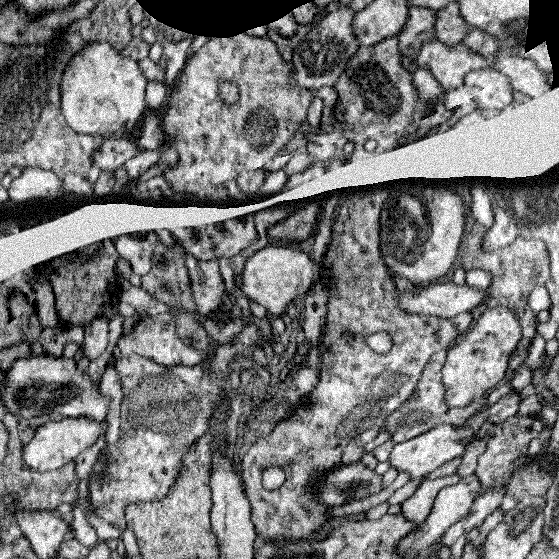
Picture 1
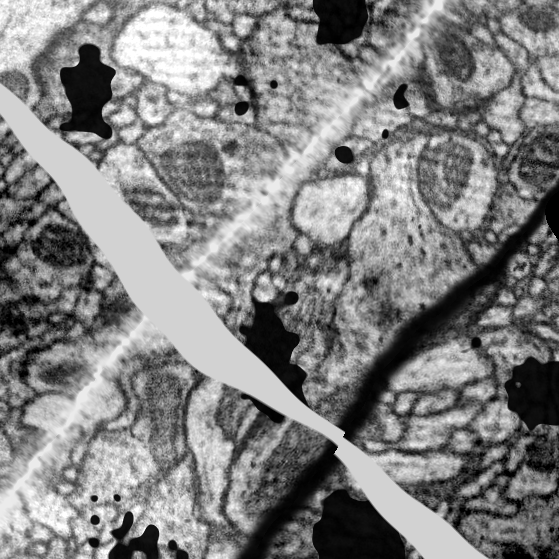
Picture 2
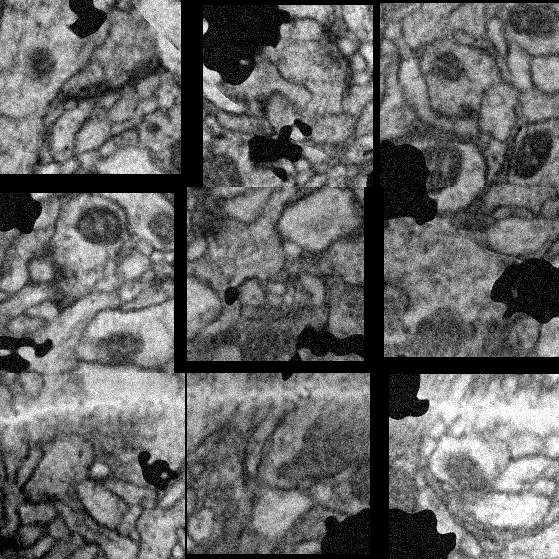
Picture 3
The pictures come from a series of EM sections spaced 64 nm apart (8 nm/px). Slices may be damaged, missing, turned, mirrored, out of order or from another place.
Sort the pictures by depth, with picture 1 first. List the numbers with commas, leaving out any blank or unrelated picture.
1, 2, 3

